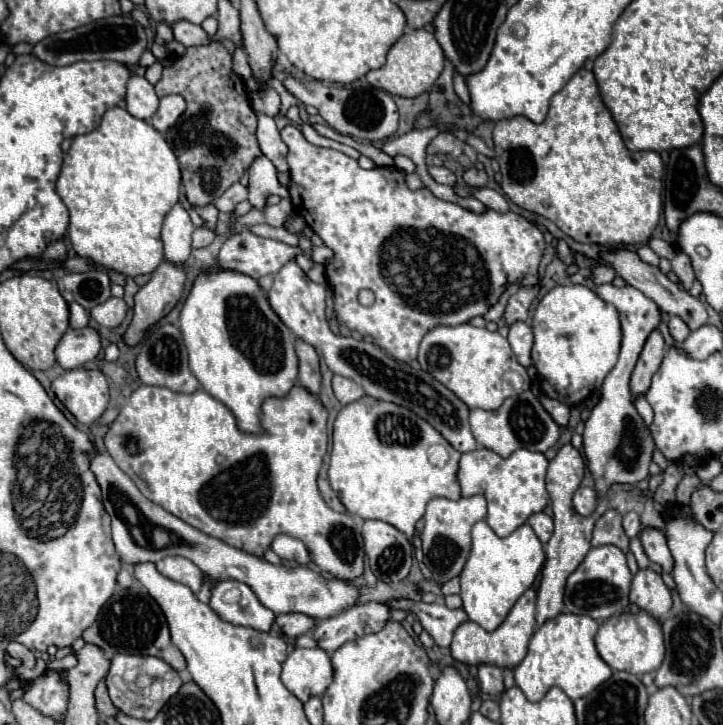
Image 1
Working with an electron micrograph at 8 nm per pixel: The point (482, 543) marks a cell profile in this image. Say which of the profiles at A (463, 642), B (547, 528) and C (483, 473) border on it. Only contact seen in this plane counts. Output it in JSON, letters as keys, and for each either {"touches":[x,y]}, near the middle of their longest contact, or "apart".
{"A":{"touches":[505,616]},"B":{"touches":[535,534]},"C":{"touches":[506,535]}}

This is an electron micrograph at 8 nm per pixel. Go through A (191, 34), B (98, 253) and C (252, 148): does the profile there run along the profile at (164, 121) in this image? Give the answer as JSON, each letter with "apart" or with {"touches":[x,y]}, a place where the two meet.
{"A":"apart","B":{"touches":[154,127]},"C":{"touches":[181,114]}}

